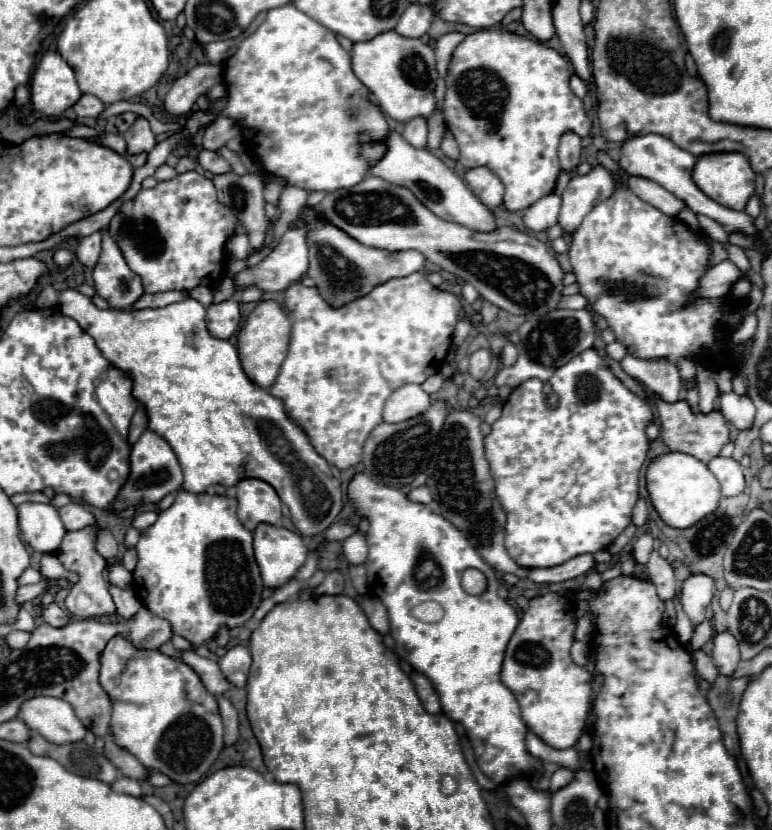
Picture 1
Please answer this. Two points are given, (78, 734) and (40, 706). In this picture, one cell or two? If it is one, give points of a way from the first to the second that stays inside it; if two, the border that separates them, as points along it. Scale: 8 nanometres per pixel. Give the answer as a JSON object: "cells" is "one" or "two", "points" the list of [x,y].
{"cells":"one","points":[[75,731]]}

